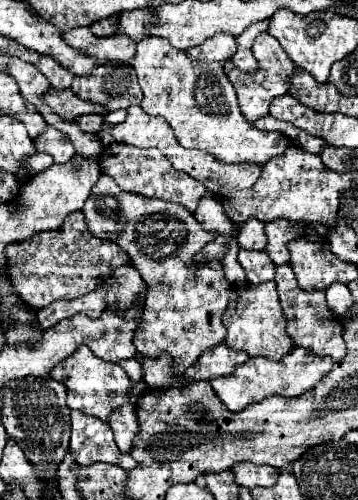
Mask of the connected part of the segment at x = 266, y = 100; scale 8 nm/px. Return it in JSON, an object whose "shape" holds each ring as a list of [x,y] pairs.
{"shape":[[[261,33],[261,35],[255,37],[255,41],[253,41],[253,55],[255,55],[255,59],[259,59],[259,69],[255,73],[237,71],[237,67],[230,61],[224,65],[224,71],[227,73],[227,77],[231,79],[235,91],[237,91],[241,113],[245,115],[245,119],[249,123],[253,123],[259,117],[269,113],[269,105],[271,105],[273,97],[289,93],[289,89],[291,89],[291,75],[295,73],[295,63],[283,51],[279,41],[275,37],[271,37],[269,33]]]}

